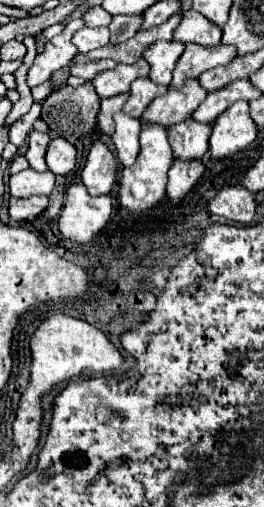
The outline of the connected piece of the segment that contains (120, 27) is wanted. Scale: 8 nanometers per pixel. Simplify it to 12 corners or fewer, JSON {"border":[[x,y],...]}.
{"border":[[114,17],[110,43],[130,39],[142,17]]}

